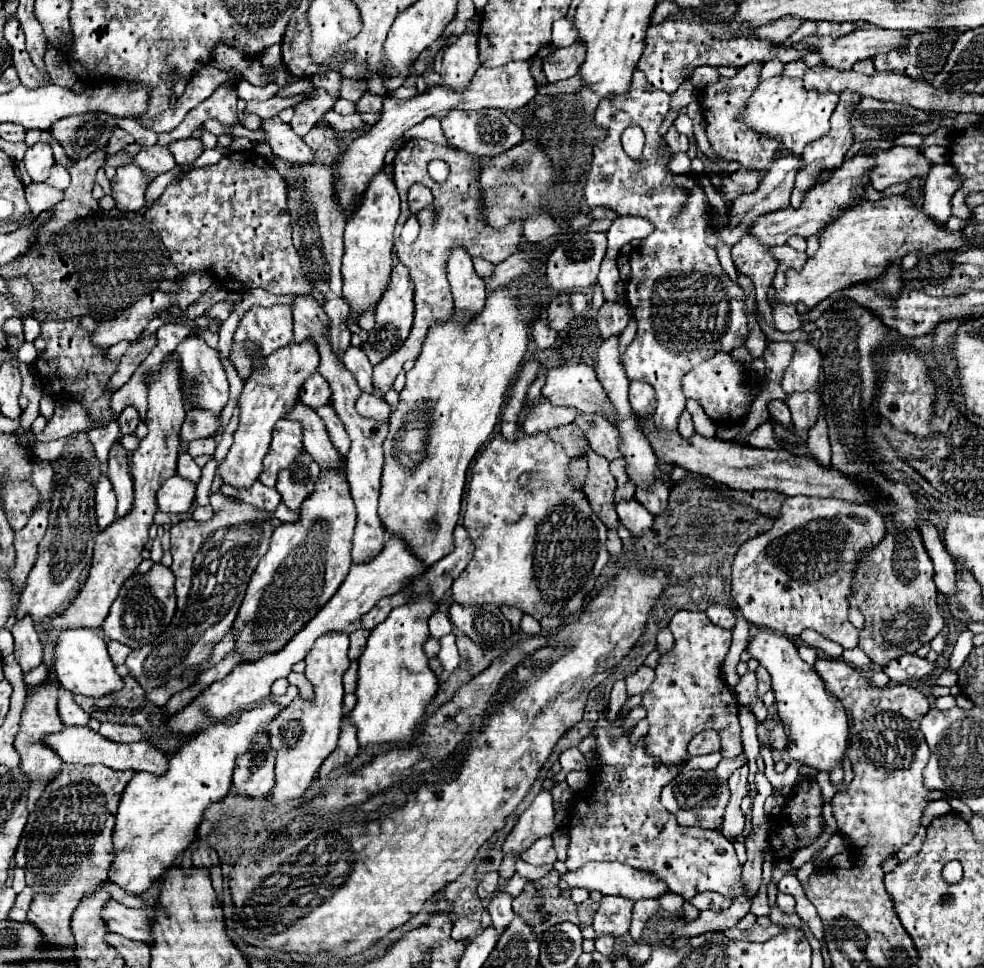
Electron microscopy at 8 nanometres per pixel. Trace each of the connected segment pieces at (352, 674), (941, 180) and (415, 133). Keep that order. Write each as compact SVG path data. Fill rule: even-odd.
M350 662L350 668L344 674L344 692L356 690L356 678L358 678L358 662Z
M932 164L924 180L922 210L936 224L946 224L950 218L950 198L960 188L960 176L950 164Z
M426 118L424 122L420 122L420 124L416 124L416 126L412 126L406 134L404 134L404 138L406 140L412 140L412 138L422 138L422 140L430 140L430 142L436 142L436 144L442 144L442 146L448 146L448 148L452 148L450 144L448 144L448 140L444 138L444 132L442 132L442 126L440 126L440 120L438 118Z

